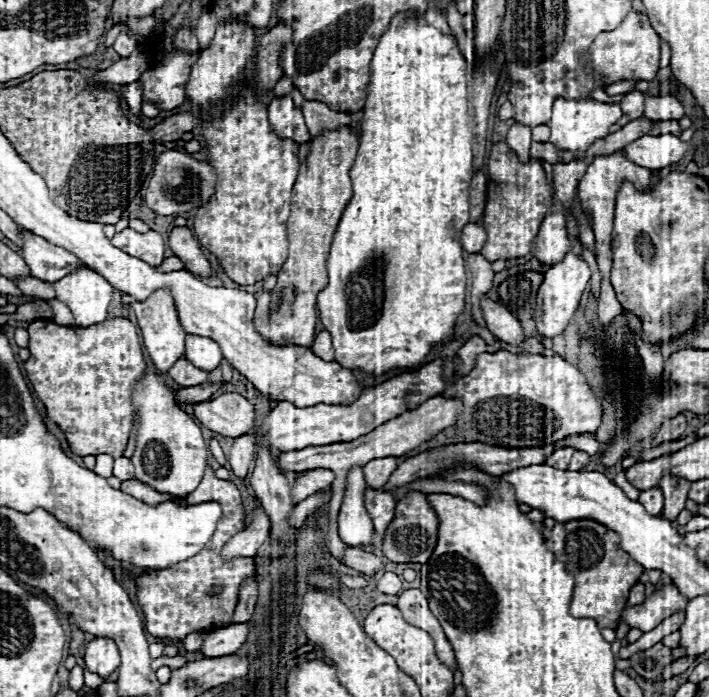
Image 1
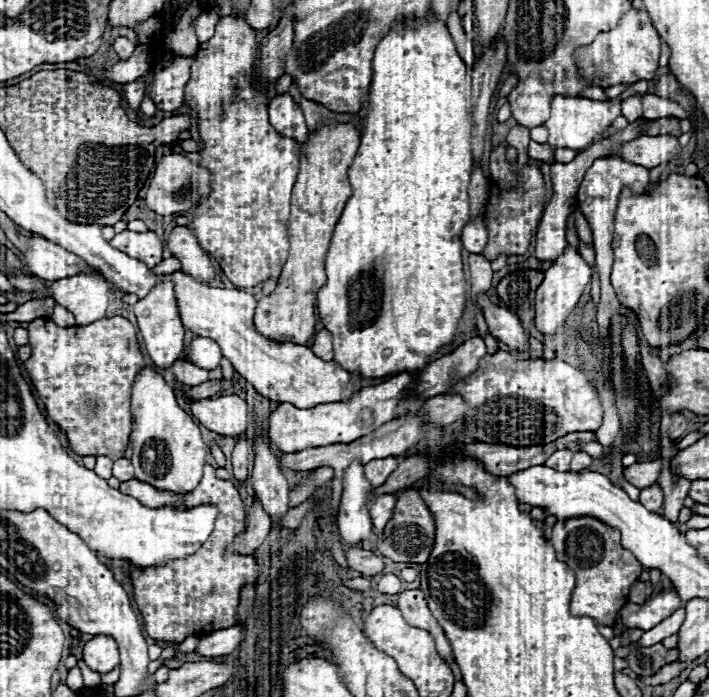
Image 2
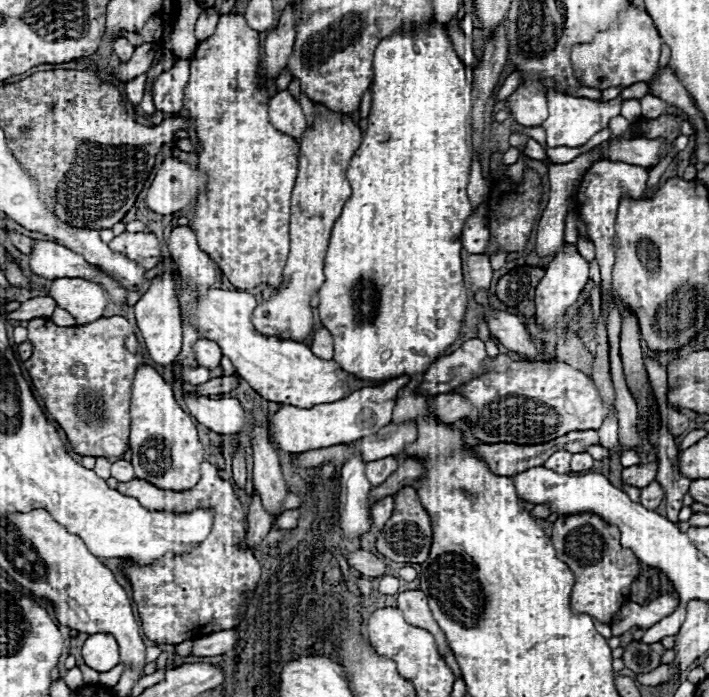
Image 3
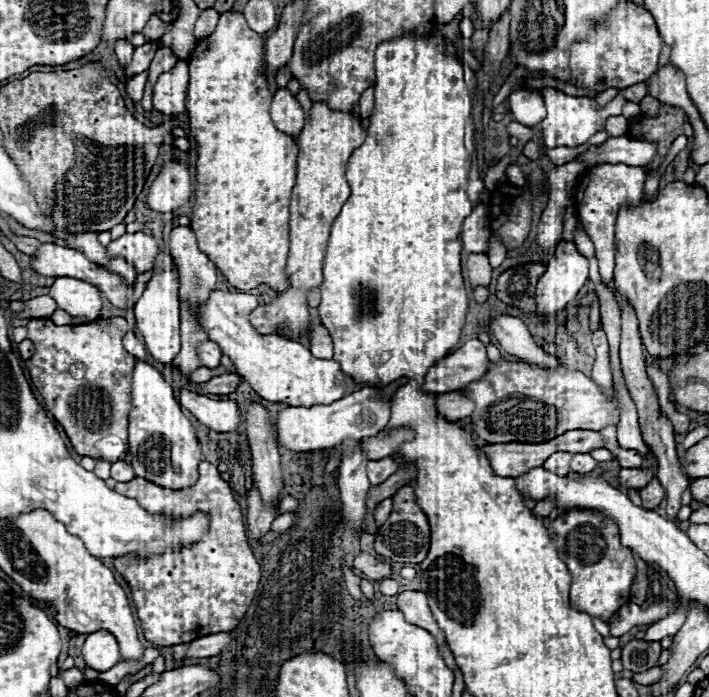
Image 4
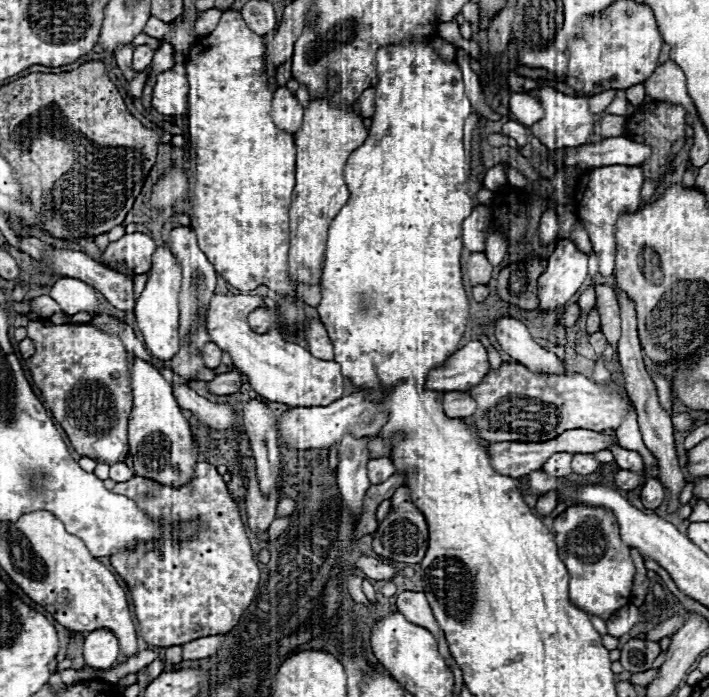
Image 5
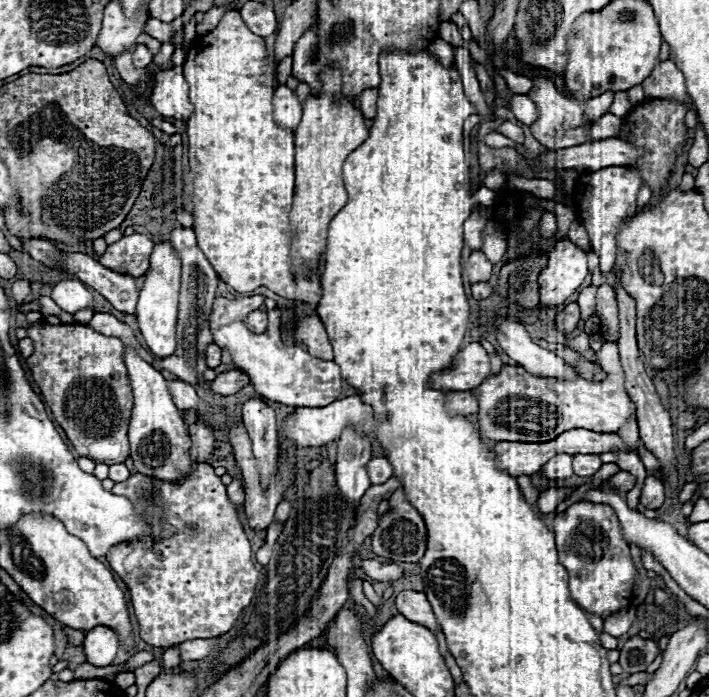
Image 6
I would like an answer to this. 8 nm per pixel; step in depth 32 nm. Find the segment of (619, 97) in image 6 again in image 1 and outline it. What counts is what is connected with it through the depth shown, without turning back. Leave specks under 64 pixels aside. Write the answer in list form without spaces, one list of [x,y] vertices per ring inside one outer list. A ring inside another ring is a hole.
[[[558,98],[554,102],[552,118],[548,122],[552,132],[550,142],[560,146],[562,150],[570,150],[574,158],[582,158],[596,140],[602,140],[610,134],[610,128],[620,120],[620,116],[622,116],[622,110],[618,104],[606,104],[606,102],[594,102],[594,100],[572,102],[572,100]]]

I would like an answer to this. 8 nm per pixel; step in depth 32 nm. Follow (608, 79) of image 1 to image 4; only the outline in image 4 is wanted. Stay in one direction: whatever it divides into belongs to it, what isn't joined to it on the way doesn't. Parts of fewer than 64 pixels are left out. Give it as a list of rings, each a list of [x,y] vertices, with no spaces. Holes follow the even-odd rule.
[[[632,2],[620,4],[606,28],[596,28],[588,42],[574,42],[570,46],[570,70],[576,88],[588,90],[608,90],[608,88],[628,88],[638,82],[646,82],[658,70],[658,56],[662,48],[662,38],[654,24],[652,14]]]

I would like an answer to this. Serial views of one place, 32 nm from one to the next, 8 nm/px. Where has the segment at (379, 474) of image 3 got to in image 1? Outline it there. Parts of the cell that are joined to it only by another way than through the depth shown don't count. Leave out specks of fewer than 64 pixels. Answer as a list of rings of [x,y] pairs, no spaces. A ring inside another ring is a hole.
[[[376,458],[372,462],[368,462],[364,468],[364,478],[366,478],[366,484],[374,490],[382,488],[390,474],[396,470],[396,458]]]

